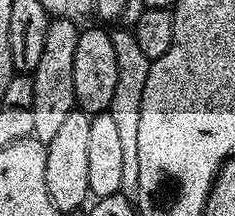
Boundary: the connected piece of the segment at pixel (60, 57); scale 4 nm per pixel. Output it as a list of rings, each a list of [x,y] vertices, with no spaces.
[[[53,18],[46,29],[46,42],[42,48],[42,58],[36,70],[31,72],[34,85],[34,129],[32,135],[45,145],[58,133],[62,120],[70,117],[76,107],[74,97],[74,52],[78,50],[81,28],[71,19]]]

